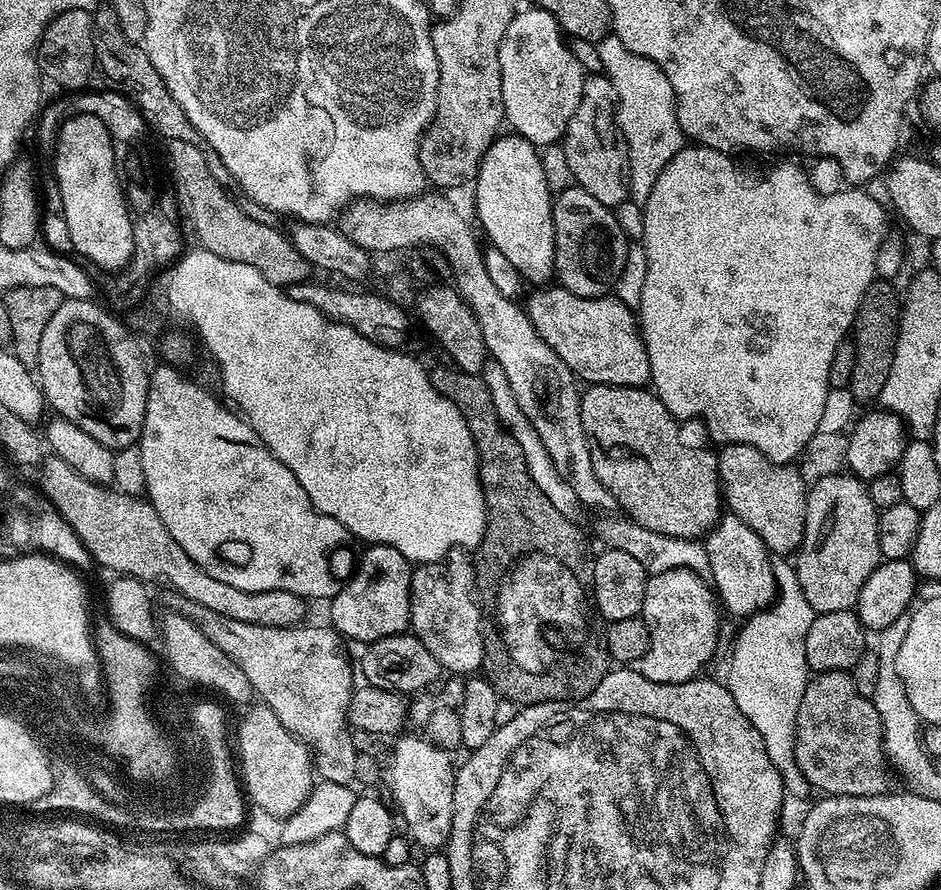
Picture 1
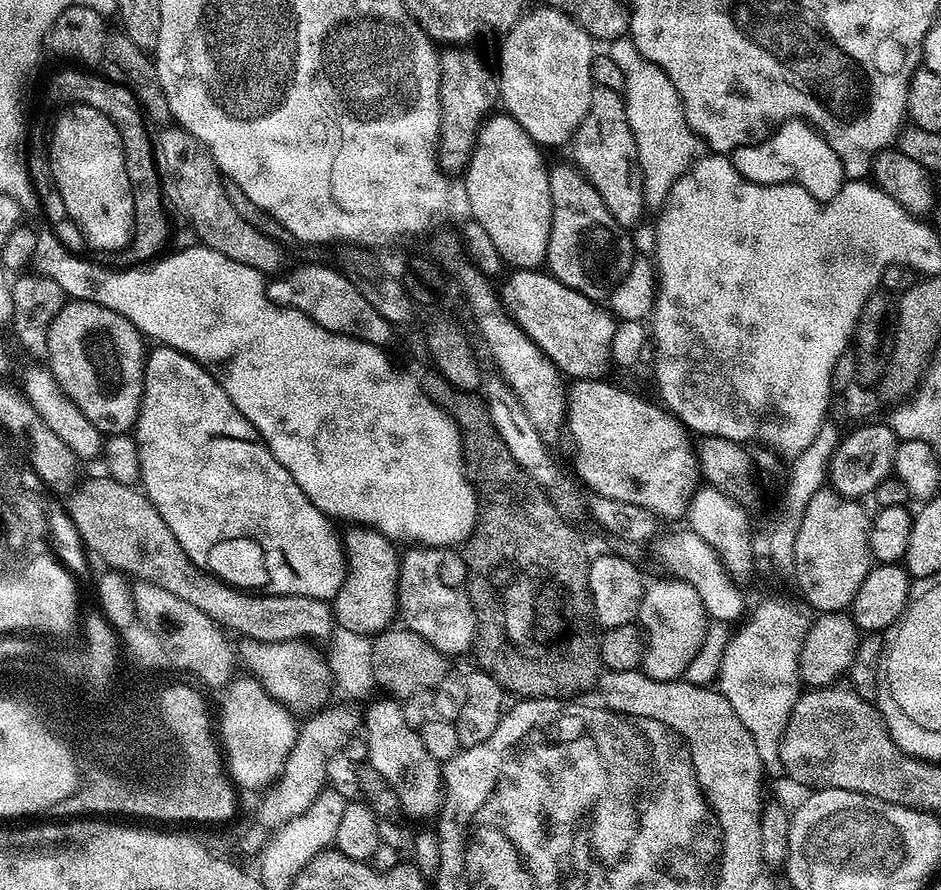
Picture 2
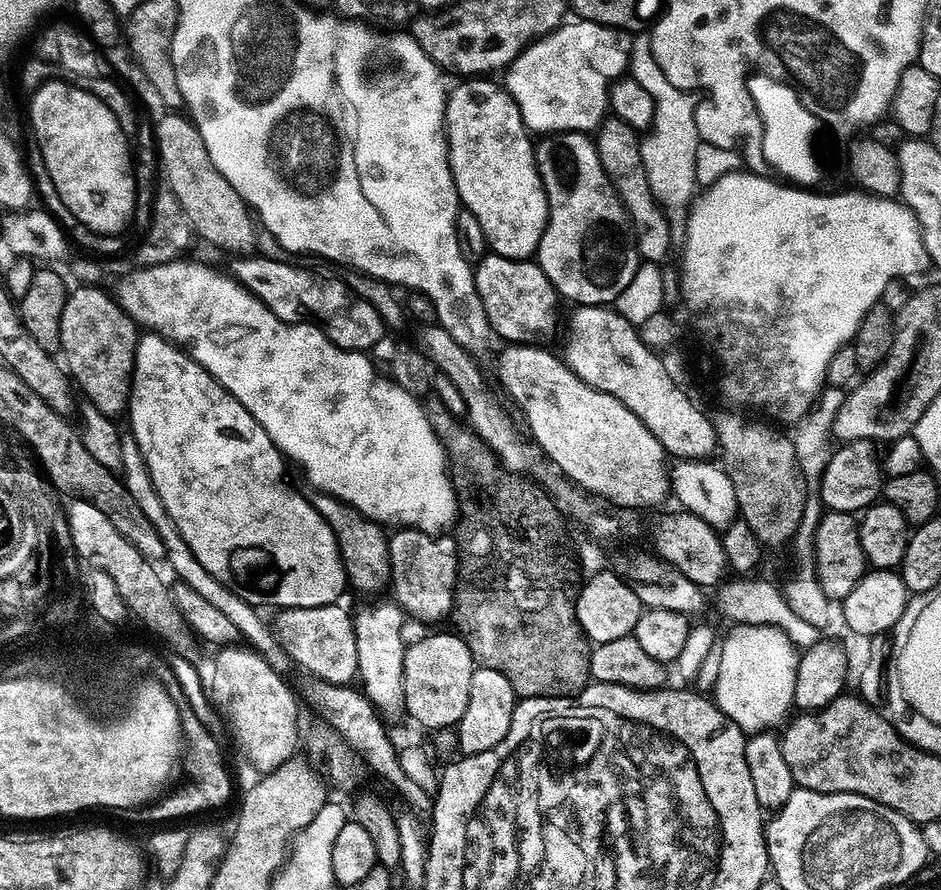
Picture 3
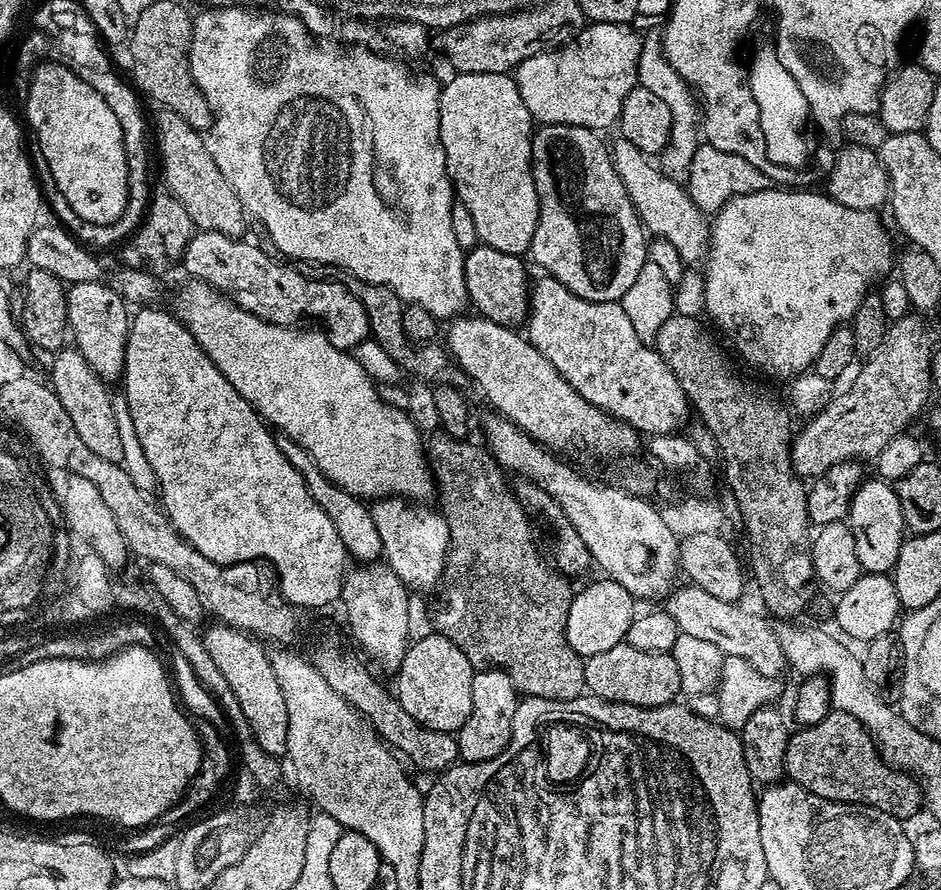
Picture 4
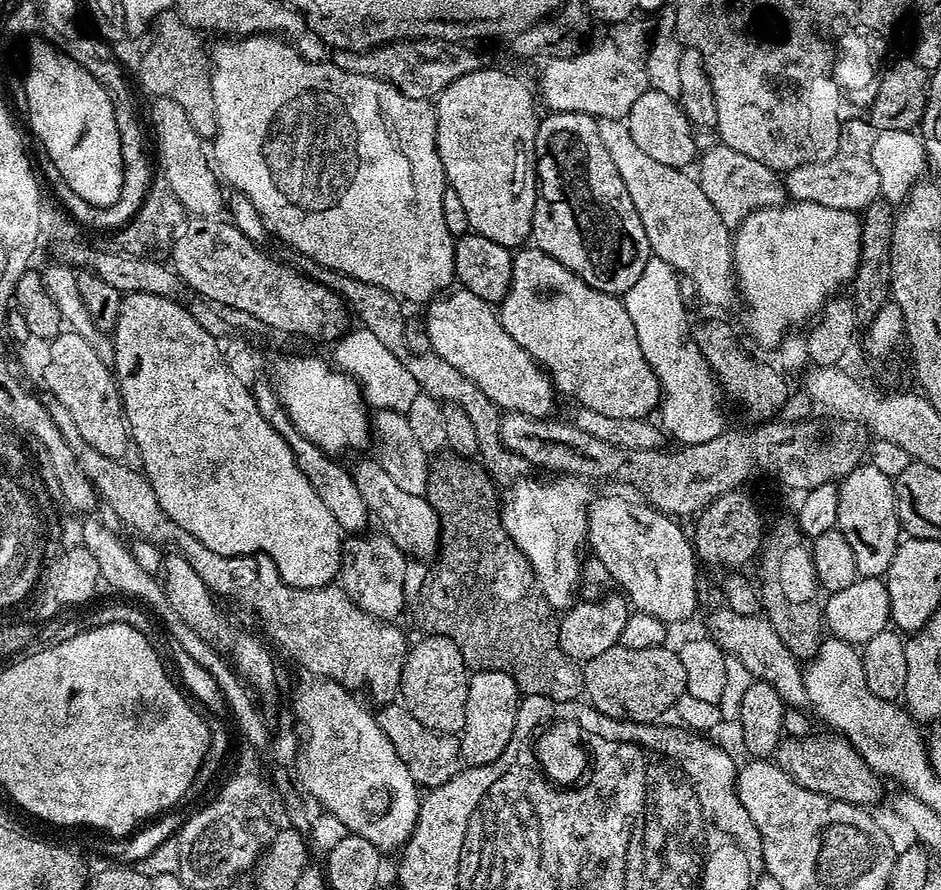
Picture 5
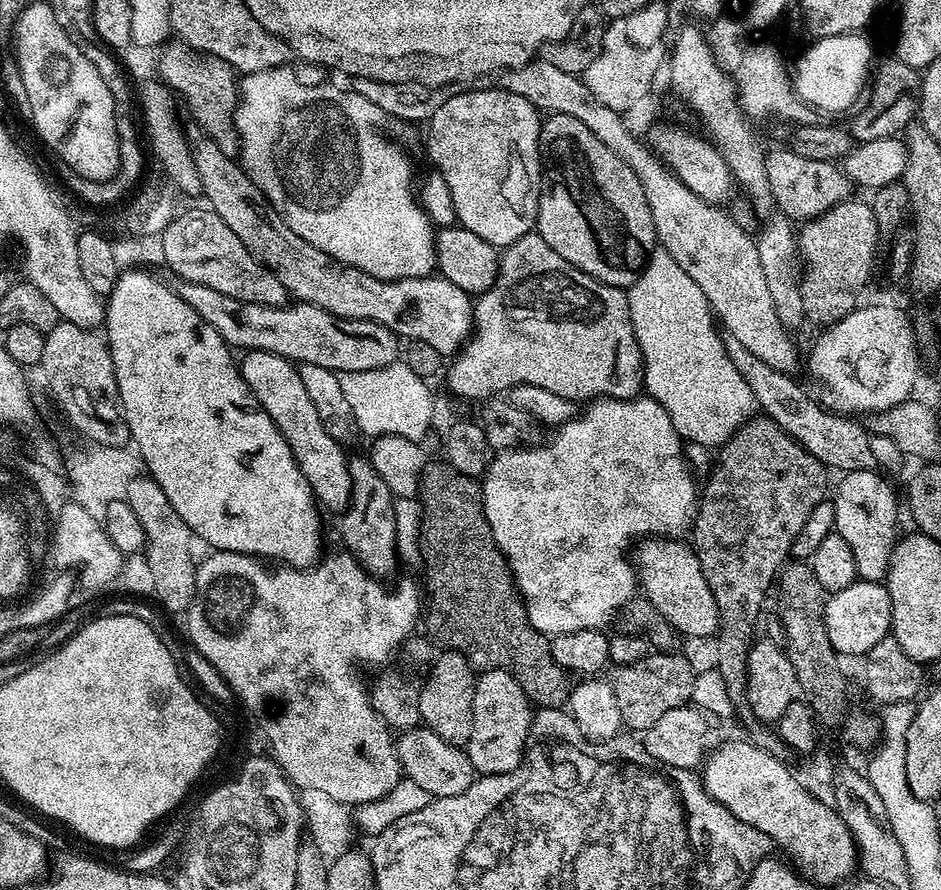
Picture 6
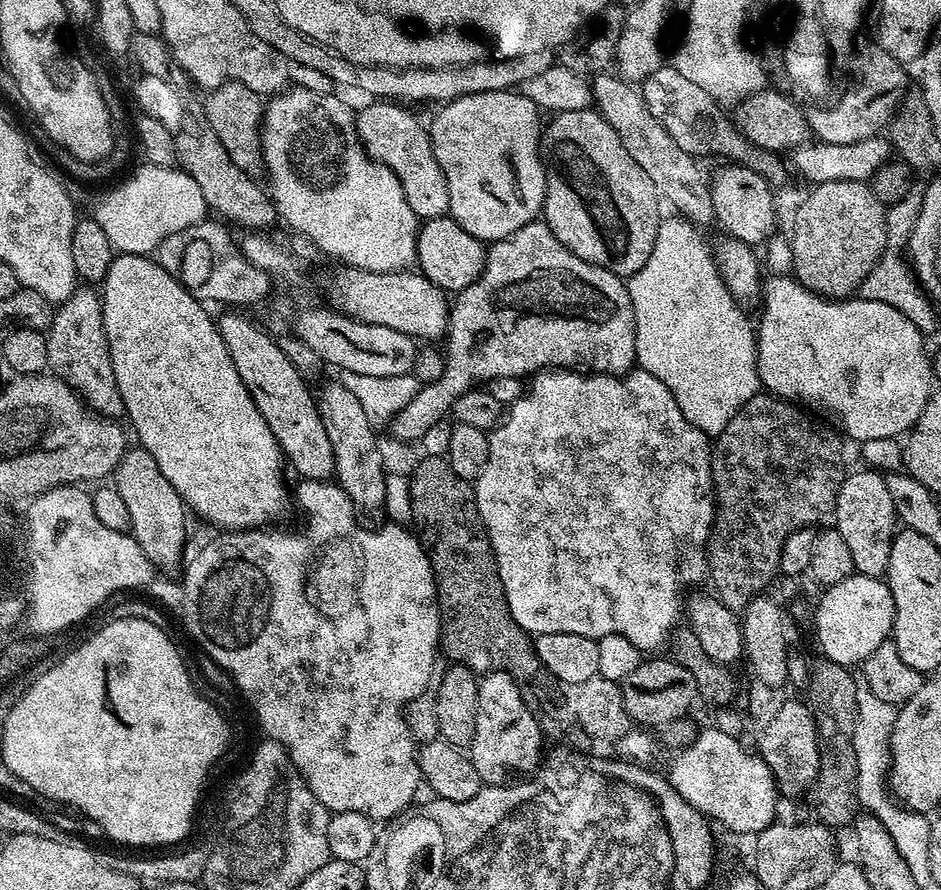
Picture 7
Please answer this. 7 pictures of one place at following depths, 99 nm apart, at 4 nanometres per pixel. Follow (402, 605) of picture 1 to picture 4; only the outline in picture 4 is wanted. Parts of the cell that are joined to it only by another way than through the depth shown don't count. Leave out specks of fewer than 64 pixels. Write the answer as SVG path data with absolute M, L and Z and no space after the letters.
M280 434L276 436L276 445L278 450L282 450L286 462L290 462L290 466L294 466L294 470L298 470L298 474L303 476L306 490L310 490L310 498L314 498L314 502L318 502L318 506L322 506L322 510L326 510L326 518L330 518L330 522L334 522L334 530L338 530L338 538L342 538L345 553L351 559L353 556L356 562L379 561L383 557L384 547L382 538L378 535L378 526L374 526L371 507L361 497L350 494L346 490L342 490L342 486L330 482L330 478L326 478L326 474L322 474L322 470L318 470L314 458L310 458L310 454L306 454L306 450L302 450L302 446L298 446L298 442Z

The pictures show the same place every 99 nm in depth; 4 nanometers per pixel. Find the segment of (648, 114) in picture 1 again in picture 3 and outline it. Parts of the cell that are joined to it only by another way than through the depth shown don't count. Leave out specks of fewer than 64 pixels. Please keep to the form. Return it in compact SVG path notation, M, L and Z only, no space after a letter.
M633 35L632 48L628 52L627 71L650 94L652 99L652 119L650 127L640 140L642 166L648 164L646 172L652 172L650 190L652 192L690 192L697 195L695 178L695 150L701 139L696 125L696 104L689 93L678 90L670 83L670 78L662 74L662 66L652 53L652 42L647 35Z

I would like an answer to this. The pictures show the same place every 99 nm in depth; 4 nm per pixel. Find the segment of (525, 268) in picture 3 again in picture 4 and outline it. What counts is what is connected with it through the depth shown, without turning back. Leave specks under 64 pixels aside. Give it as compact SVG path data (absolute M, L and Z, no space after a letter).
M489 244L467 249L464 257L464 281L471 307L479 315L507 328L523 325L530 311L530 279L528 280L528 272L524 269L524 262L521 257L494 250Z

